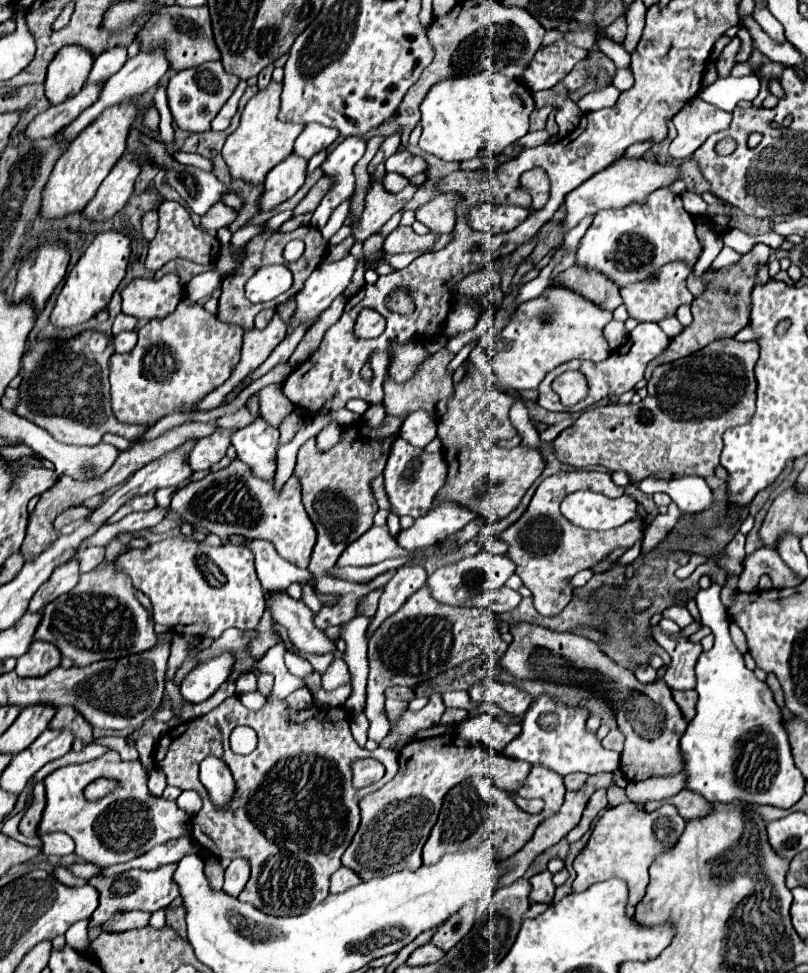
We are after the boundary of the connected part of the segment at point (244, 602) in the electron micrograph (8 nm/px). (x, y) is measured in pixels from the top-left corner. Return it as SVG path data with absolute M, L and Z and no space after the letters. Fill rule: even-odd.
M164 539L160 543L152 543L148 549L132 549L118 559L118 567L126 571L136 585L150 601L154 611L154 621L170 627L172 633L178 635L194 635L206 637L210 641L220 639L220 635L236 627L240 631L250 631L260 621L260 613L264 611L264 595L260 589L260 581L254 573L254 553L248 547L240 545L206 545L194 539Z

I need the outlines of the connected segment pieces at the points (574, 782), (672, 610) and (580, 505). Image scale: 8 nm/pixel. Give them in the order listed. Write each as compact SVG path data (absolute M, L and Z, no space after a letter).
M570 773L570 775L564 777L564 785L566 785L566 789L576 791L576 789L580 789L584 785L586 777L588 777L586 773Z
M672 606L664 610L662 615L663 618L668 618L676 622L680 628L684 628L689 625L690 622L693 622L693 618L686 607Z
M576 491L560 505L564 517L576 526L592 530L617 528L633 519L642 519L632 497L610 499L594 491Z

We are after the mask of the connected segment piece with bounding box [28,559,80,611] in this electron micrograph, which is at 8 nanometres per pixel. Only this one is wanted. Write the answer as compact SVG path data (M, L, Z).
M72 559L70 563L64 563L60 569L56 569L56 573L52 573L52 577L44 585L40 585L40 589L36 591L36 597L32 597L28 605L28 611L40 611L56 597L74 589L78 579L80 579L80 571L76 569L76 559Z

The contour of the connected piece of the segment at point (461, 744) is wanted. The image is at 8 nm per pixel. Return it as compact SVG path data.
M442 735L422 741L410 741L398 757L398 773L392 781L360 799L362 823L342 857L342 865L360 873L364 881L382 877L400 869L418 869L422 865L422 847L436 823L440 805L448 789L470 775L490 775L504 789L518 789L530 769L530 763L494 753L486 745L472 745L458 735Z

